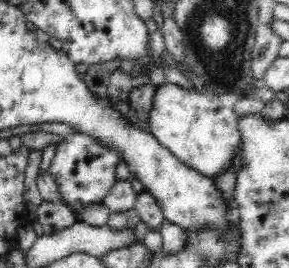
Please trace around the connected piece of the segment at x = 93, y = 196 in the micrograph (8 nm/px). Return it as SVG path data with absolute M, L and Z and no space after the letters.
M72 131L65 134L58 142L49 172L58 185L63 200L78 212L90 202L101 202L108 194L118 181L116 166L120 160L117 150L104 146L100 140L84 132Z

